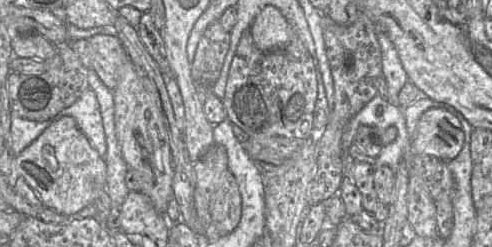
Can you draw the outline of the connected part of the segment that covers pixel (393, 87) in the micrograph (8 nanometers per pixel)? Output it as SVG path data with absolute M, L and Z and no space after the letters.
M377 29L378 41L382 55L382 73L388 86L388 102L399 106L398 95L403 86L409 81L403 68L398 52L386 32Z

